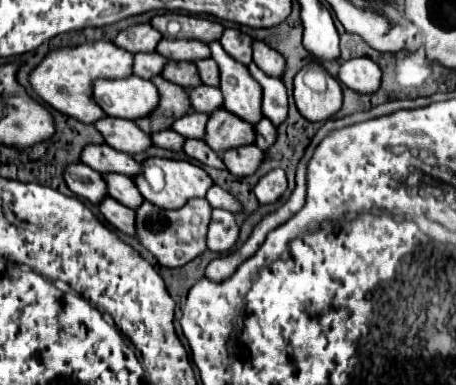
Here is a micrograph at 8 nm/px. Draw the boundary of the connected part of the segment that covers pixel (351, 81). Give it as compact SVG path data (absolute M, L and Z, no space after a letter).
M353 57L339 67L339 81L357 93L373 93L381 83L381 69L369 57Z

